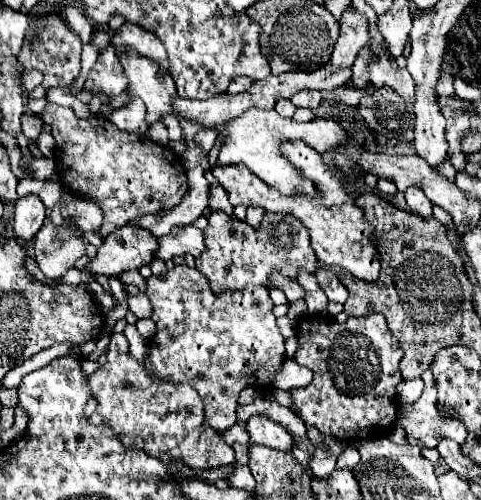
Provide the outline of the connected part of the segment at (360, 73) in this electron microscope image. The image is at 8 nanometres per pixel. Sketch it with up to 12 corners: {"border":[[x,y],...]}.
{"border":[[365,51],[353,63],[353,75],[345,83],[345,89],[367,87],[365,75]]}

